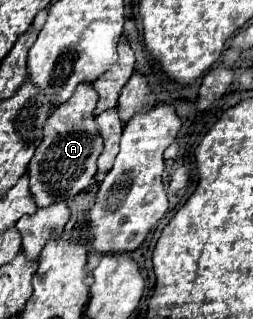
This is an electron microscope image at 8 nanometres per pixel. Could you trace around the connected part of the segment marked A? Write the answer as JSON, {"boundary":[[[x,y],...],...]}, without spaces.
{"boundary":[[[79,85],[73,97],[51,113],[43,127],[43,141],[29,161],[29,189],[37,207],[47,207],[55,201],[69,201],[79,195],[95,177],[97,157],[103,151],[103,141],[97,131],[93,109],[97,103],[97,91],[93,85]]]}

